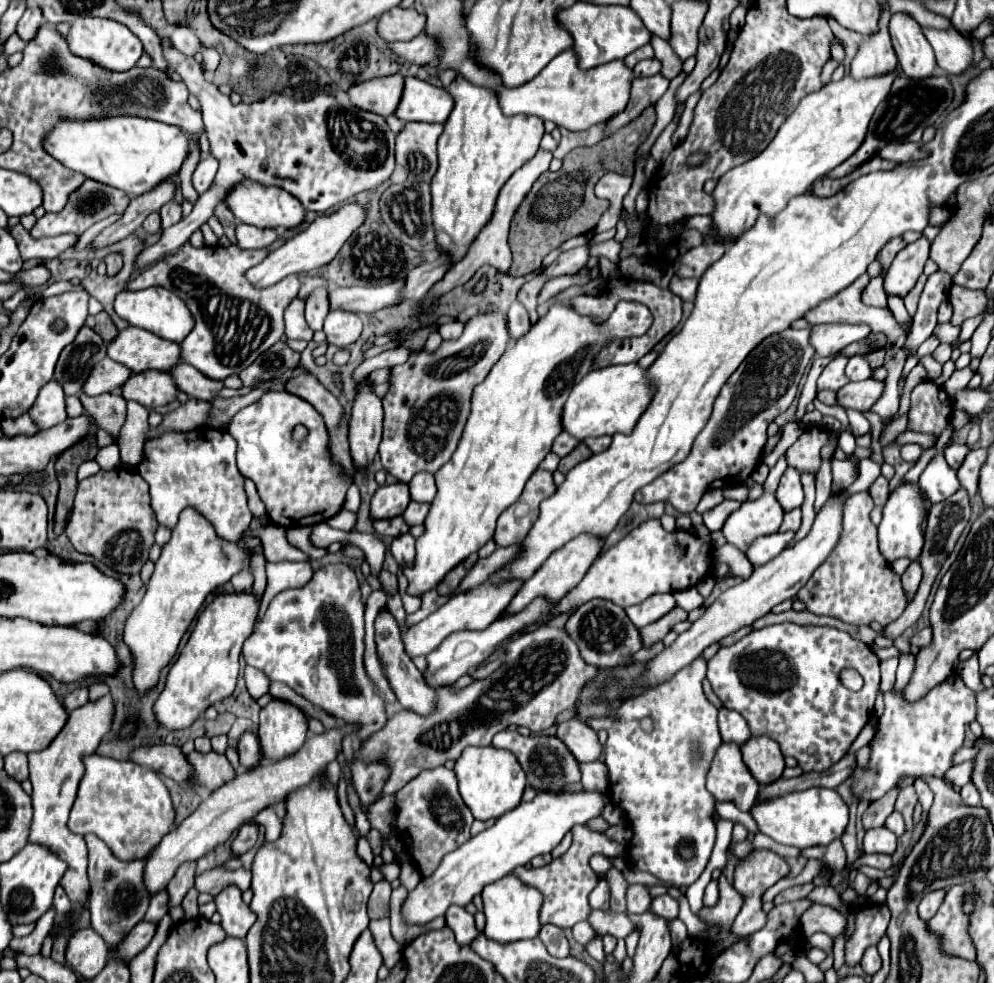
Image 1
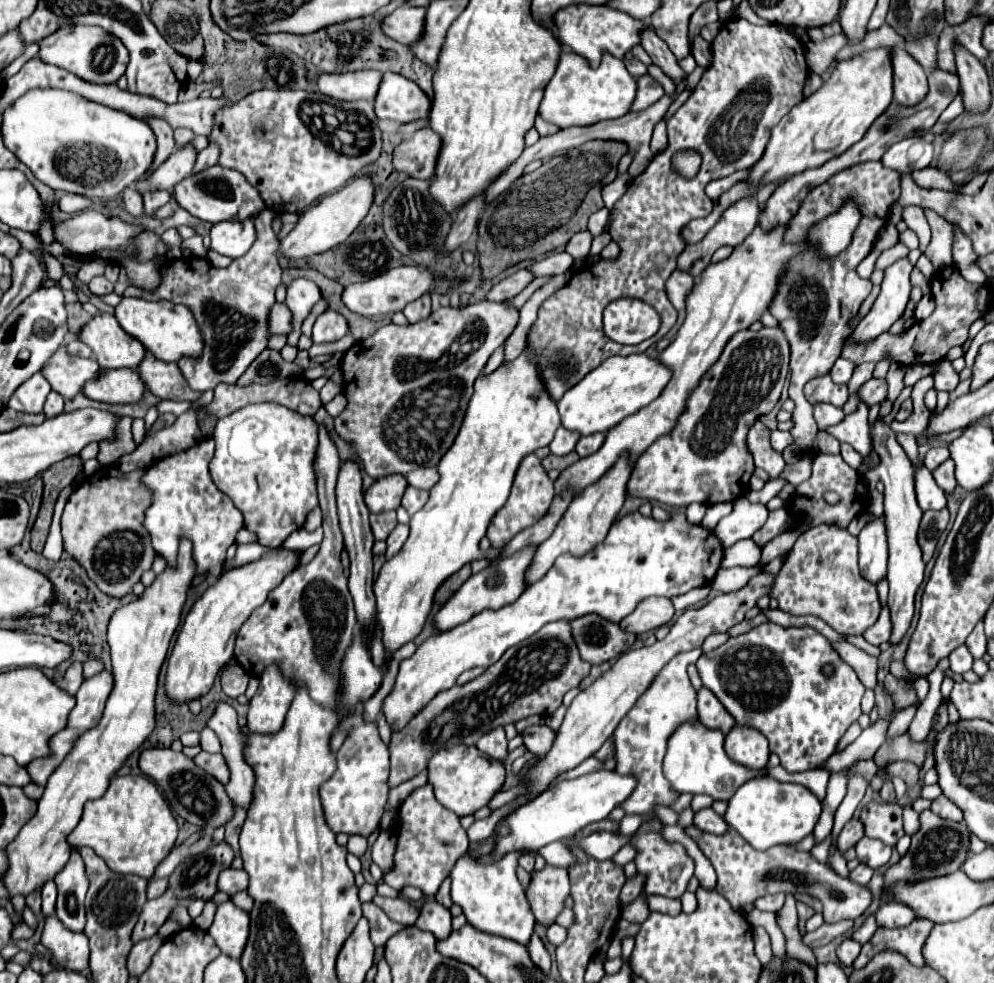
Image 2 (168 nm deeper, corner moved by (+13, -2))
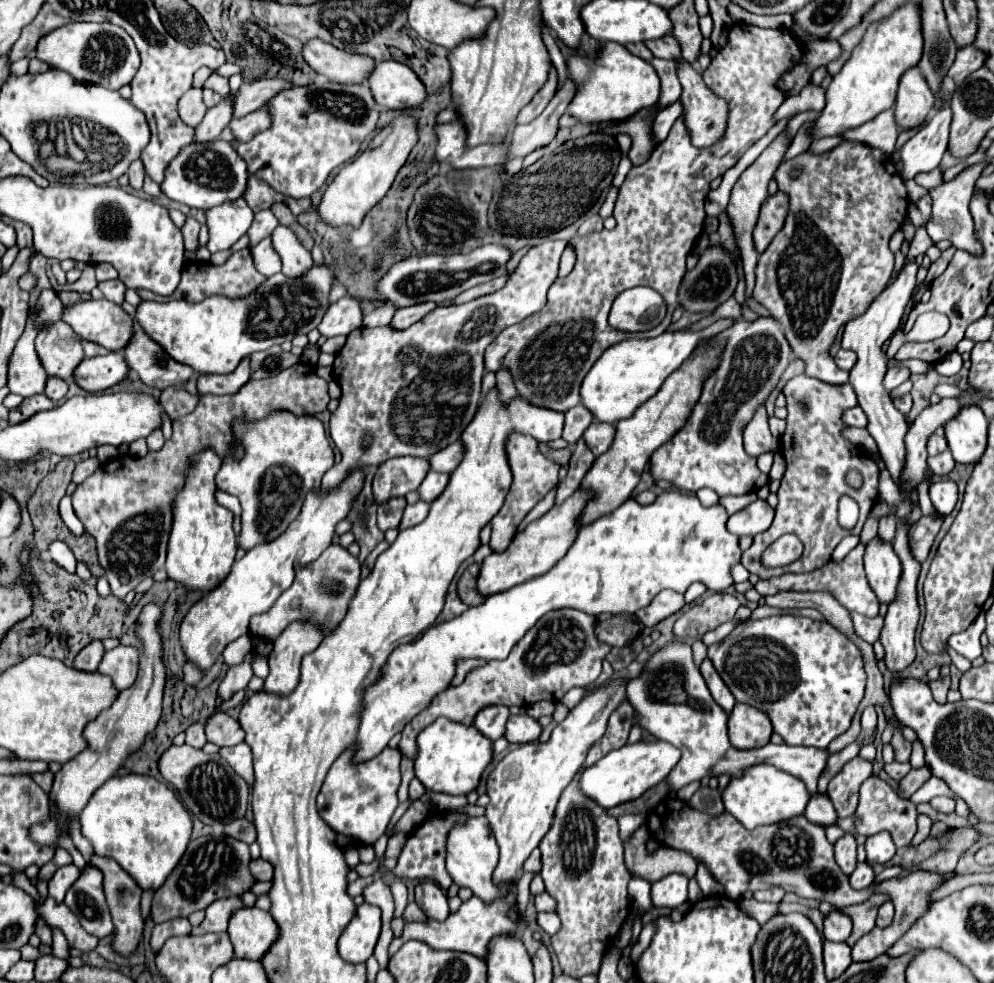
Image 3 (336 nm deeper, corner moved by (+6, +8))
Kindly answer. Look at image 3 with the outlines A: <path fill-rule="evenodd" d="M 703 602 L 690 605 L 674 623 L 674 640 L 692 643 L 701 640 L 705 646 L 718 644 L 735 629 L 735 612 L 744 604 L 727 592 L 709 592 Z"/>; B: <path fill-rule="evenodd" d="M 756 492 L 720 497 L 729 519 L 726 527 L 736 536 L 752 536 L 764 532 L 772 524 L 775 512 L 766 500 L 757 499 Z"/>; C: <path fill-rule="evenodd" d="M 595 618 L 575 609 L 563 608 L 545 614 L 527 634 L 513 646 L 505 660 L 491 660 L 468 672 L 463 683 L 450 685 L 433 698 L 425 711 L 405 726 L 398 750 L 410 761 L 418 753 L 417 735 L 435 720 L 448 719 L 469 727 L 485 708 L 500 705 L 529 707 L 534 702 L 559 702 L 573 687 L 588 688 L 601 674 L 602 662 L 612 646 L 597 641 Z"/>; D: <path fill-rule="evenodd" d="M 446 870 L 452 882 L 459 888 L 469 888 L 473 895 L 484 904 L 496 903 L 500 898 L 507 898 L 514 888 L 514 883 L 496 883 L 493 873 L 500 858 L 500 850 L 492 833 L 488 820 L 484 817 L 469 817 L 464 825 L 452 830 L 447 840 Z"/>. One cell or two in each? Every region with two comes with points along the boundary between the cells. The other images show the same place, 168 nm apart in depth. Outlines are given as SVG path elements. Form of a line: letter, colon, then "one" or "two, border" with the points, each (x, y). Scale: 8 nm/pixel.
A: two, border (732, 621), (721, 623), (703, 633), (700, 638)
B: two, border (756, 499), (742, 508), (729, 515)
C: one
D: one

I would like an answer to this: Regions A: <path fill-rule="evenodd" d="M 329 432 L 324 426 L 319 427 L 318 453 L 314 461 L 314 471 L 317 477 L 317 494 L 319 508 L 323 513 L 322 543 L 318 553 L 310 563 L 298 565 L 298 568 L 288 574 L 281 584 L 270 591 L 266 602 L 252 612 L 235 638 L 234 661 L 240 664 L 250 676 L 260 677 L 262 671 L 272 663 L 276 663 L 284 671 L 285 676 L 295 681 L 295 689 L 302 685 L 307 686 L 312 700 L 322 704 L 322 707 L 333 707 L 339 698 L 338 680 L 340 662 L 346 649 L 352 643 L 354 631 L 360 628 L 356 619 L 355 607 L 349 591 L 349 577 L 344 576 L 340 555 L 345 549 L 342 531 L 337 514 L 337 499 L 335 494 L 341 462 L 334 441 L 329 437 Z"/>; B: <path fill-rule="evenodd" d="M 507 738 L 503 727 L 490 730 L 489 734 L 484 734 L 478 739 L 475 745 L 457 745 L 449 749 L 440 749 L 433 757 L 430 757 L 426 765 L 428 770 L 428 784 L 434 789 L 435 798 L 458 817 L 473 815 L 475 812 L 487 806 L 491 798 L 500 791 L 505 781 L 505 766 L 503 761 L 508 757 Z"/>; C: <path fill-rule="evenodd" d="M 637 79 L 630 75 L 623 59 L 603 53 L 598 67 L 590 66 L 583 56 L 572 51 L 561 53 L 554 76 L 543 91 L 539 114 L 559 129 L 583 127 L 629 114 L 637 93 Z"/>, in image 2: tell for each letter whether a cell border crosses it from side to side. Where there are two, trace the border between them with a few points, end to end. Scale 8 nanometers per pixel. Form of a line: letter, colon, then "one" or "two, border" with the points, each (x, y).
A: one
B: two, border (475, 744), (490, 758), (502, 761)
C: one

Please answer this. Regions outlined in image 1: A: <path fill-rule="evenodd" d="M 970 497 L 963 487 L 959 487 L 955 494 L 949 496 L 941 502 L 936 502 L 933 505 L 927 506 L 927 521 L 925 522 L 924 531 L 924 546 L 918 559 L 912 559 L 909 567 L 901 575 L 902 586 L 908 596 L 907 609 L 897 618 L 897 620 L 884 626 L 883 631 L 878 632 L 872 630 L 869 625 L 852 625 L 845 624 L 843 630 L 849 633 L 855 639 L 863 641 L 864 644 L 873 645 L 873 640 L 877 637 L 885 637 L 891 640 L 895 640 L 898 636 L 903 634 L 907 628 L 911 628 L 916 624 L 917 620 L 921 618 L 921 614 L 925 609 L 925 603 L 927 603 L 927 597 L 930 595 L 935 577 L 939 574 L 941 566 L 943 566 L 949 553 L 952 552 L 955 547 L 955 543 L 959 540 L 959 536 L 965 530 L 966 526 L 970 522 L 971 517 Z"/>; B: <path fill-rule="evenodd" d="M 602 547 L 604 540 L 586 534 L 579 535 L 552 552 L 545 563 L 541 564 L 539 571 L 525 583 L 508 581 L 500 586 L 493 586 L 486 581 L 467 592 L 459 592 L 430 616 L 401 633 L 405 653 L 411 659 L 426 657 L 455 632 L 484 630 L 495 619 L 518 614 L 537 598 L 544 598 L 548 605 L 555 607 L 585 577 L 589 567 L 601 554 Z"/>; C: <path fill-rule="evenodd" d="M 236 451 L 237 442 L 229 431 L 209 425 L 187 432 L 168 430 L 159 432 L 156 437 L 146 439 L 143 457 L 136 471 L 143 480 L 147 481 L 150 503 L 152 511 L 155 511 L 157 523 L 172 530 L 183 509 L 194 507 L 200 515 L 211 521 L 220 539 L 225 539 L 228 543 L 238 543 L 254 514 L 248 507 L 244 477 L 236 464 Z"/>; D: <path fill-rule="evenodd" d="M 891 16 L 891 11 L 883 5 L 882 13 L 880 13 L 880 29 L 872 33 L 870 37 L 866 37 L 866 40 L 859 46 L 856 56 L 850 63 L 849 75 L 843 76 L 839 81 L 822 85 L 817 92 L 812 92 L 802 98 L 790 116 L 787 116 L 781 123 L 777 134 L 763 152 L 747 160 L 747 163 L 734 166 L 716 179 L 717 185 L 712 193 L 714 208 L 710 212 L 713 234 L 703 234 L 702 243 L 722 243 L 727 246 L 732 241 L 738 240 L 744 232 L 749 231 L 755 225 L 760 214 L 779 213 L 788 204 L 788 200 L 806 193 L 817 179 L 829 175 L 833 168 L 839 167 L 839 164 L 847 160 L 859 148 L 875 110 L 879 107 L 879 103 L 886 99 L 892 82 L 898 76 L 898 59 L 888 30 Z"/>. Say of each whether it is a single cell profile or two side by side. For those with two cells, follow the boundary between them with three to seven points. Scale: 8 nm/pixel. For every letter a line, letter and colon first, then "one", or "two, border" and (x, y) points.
A: two, border (918, 559), (917, 561), (922, 571), (921, 579), (909, 602)
B: two, border (522, 583), (509, 601), (498, 618)
C: one
D: two, border (896, 70), (863, 79), (854, 79), (849, 75)

